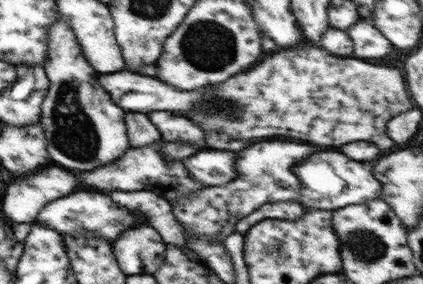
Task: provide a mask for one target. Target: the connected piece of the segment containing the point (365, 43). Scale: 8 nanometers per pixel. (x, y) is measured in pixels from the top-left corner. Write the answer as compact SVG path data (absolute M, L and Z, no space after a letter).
M361 19L355 25L346 29L353 42L355 57L363 59L377 59L391 53L394 45L373 25Z

